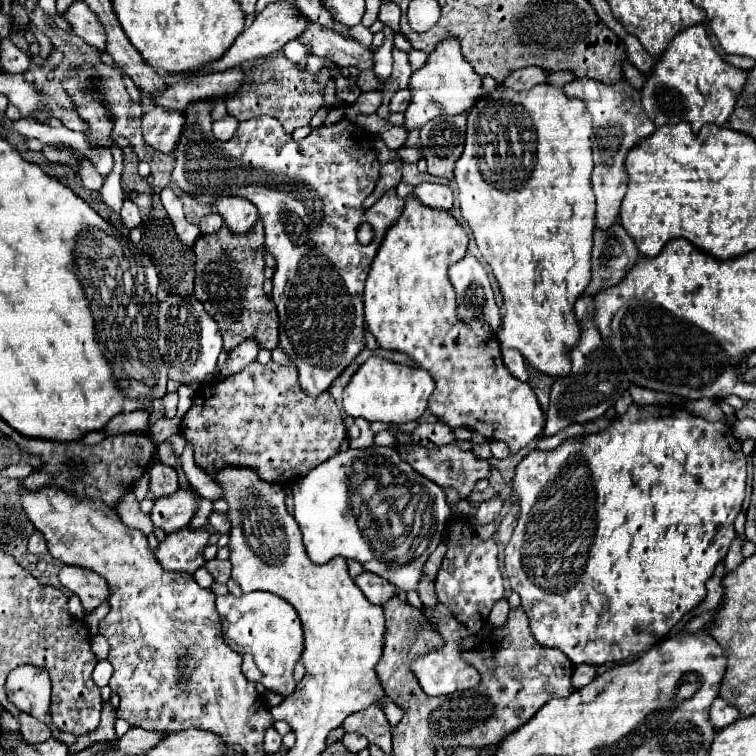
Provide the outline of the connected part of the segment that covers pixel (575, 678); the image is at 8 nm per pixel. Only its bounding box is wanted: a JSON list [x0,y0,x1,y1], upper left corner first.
[572,664,596,688]

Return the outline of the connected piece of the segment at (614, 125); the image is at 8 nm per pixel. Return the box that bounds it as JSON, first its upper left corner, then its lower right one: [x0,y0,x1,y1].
[564,78,654,228]

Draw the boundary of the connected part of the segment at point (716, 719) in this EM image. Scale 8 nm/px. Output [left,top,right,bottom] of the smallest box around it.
[710,698,740,730]

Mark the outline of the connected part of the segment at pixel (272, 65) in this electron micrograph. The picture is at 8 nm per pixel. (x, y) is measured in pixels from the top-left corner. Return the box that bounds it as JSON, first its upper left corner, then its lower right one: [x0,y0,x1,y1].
[224,50,330,134]

